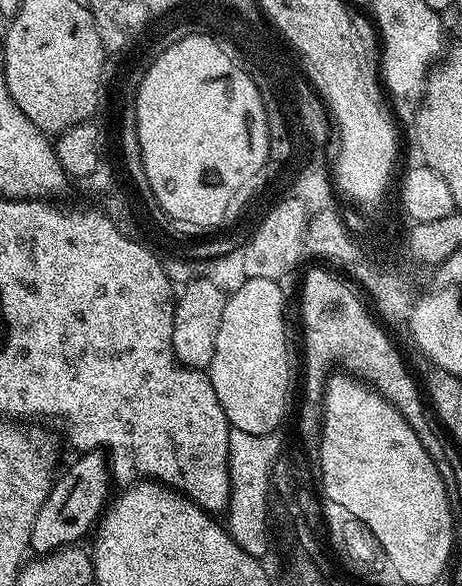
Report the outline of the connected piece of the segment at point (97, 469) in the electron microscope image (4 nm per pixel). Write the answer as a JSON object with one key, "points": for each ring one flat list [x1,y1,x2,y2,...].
{"points":[[84,451,64,474,52,482,52,489,46,495,46,503,34,519,34,531,30,531,30,549,33,554,55,553,65,545,83,542,83,537,93,532,106,506,109,504,110,462,103,452]]}

